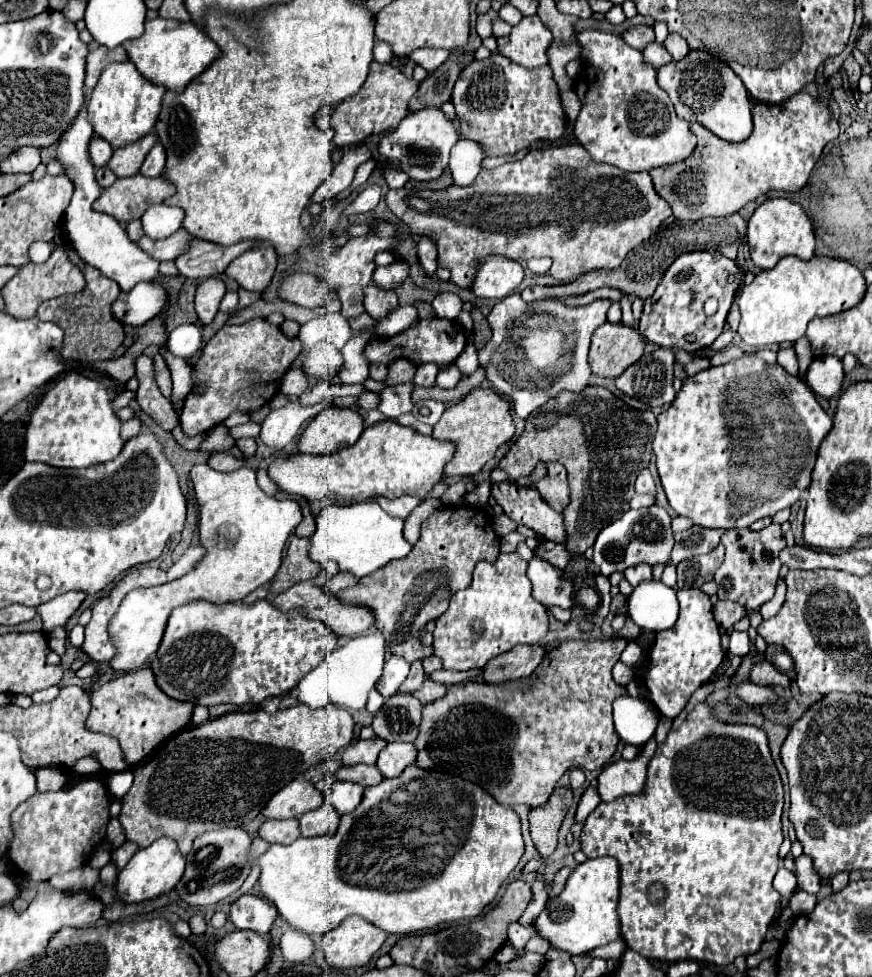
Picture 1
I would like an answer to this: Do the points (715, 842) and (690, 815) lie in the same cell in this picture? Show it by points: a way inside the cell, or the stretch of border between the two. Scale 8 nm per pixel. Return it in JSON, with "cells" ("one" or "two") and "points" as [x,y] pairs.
{"cells":"one","points":[[693,829]]}

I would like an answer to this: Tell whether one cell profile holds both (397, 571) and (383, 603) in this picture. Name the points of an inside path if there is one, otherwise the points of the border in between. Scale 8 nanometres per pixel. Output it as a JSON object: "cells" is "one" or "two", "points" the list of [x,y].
{"cells":"one","points":[[400,589]]}

